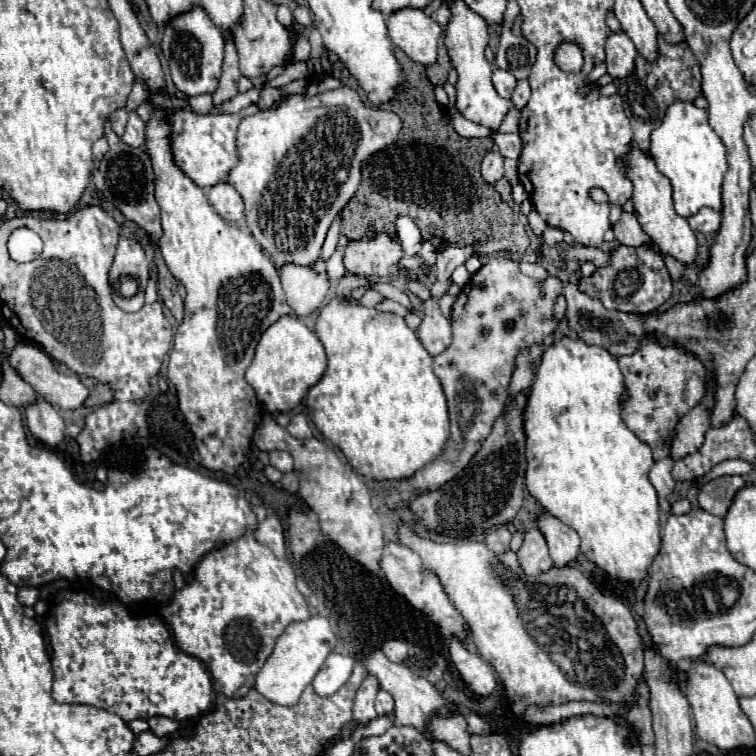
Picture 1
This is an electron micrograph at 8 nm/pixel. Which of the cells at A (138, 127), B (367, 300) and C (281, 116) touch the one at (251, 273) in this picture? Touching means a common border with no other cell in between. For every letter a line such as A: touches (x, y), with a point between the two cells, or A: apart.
A: touches (145, 133)
B: apart
C: touches (261, 249)

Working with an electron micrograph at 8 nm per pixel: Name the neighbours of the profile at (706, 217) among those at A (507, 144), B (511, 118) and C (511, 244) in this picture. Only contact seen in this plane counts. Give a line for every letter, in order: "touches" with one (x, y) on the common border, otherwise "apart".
A: apart
B: apart
C: apart

